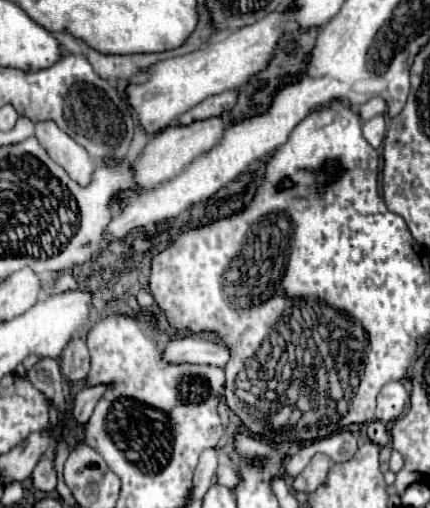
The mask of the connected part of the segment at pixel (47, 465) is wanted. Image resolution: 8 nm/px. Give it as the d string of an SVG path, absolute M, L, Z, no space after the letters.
M43 457L39 467L33 471L33 485L41 491L53 491L57 485L57 475L53 469L53 457Z

